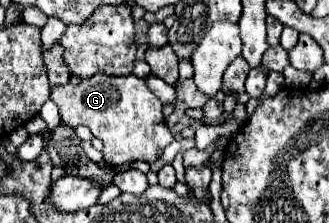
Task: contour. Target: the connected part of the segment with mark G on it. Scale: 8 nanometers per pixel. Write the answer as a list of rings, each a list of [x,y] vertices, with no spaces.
[[[96,73],[90,79],[82,79],[78,85],[66,83],[66,85],[60,85],[60,87],[52,87],[50,99],[58,105],[60,117],[66,125],[86,125],[92,131],[92,135],[104,143],[104,153],[102,155],[104,155],[106,165],[110,165],[110,167],[124,165],[124,163],[136,161],[136,159],[152,165],[158,159],[158,151],[164,149],[174,139],[170,129],[166,127],[160,99],[148,89],[146,79],[140,79],[136,75],[112,77],[112,75]]]

